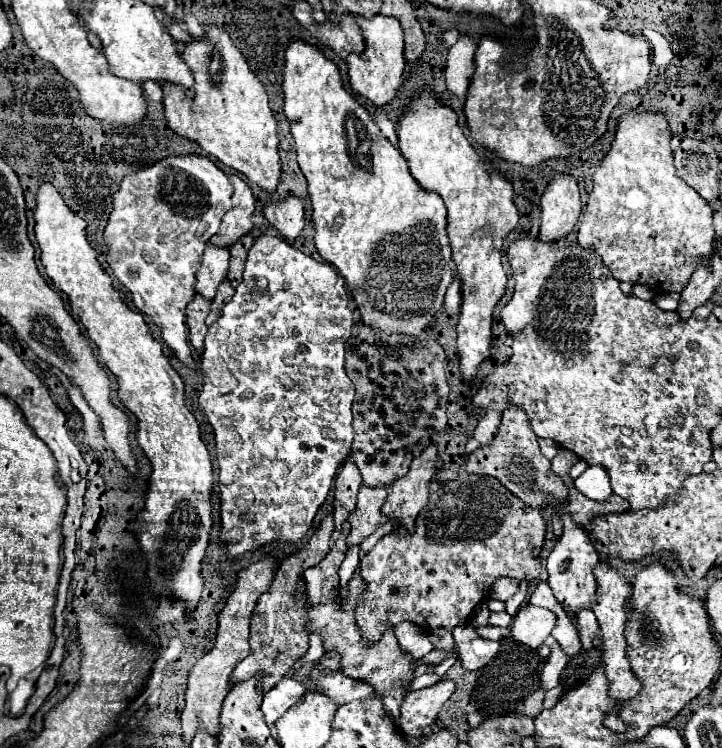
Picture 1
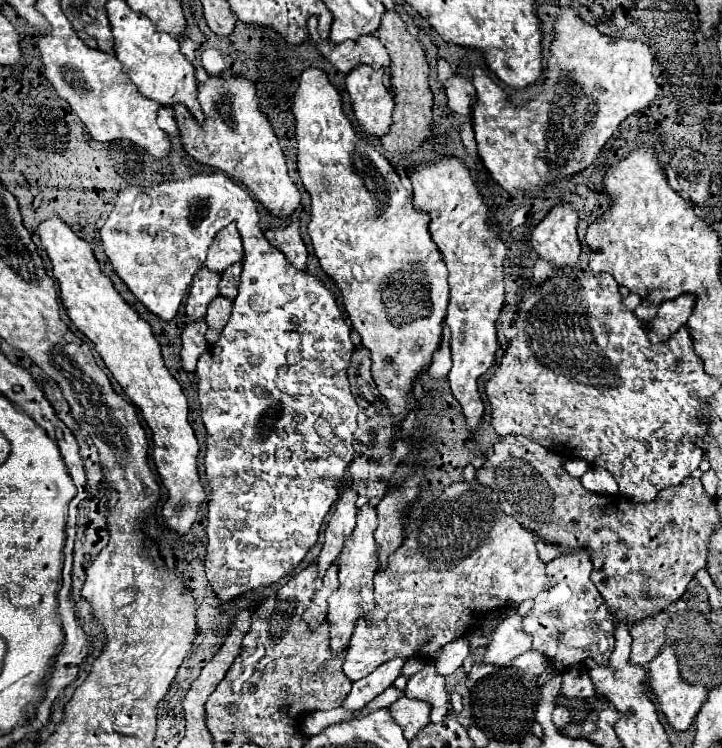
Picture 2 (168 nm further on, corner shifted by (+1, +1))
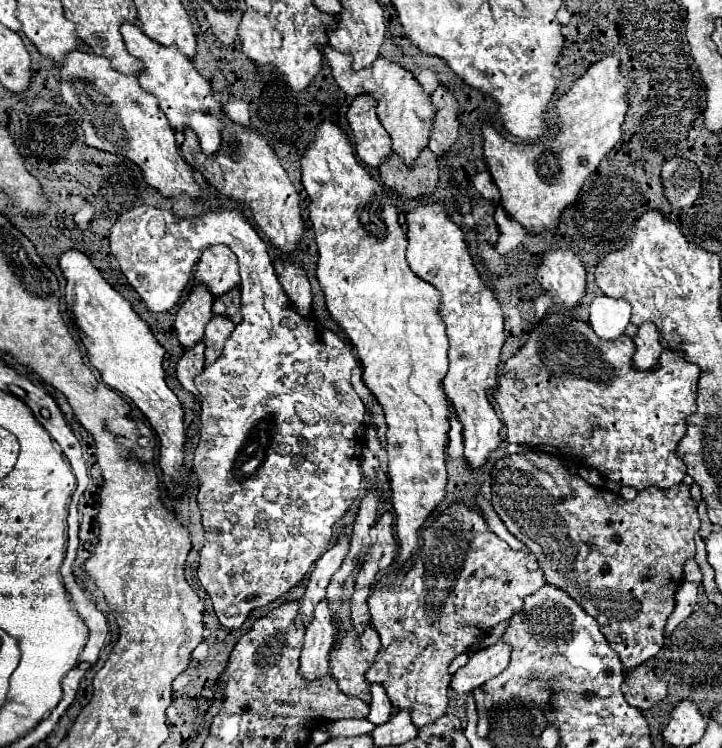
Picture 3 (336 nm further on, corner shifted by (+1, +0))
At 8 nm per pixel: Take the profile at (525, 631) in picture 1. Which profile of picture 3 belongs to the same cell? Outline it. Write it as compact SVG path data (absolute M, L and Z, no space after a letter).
M499 638L493 646L487 646L479 652L473 652L469 656L469 662L459 668L459 672L453 676L451 686L459 694L467 694L473 688L481 686L483 682L499 676L507 666L511 658L511 646Z

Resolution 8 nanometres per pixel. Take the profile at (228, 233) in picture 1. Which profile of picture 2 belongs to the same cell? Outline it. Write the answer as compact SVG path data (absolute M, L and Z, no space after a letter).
M227 225L221 229L207 253L205 265L213 273L223 273L227 267L239 263L243 259L243 243L235 229L235 225Z

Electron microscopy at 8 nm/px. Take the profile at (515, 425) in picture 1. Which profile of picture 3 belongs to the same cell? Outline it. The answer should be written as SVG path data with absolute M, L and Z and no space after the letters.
M525 450L521 454L507 454L507 456L503 456L501 460L495 462L495 466L491 470L491 496L493 496L491 504L493 504L495 512L499 514L499 518L505 522L507 530L513 536L517 536L537 556L539 566L541 566L541 570L545 574L545 580L549 584L553 584L553 586L559 586L569 596L573 596L583 606L583 610L599 622L599 628L605 634L609 646L619 654L619 658L623 662L623 670L631 670L631 668L635 668L635 666L639 666L643 662L649 662L649 660L653 660L657 656L657 652L665 644L663 630L665 630L665 622L667 622L669 614L675 608L675 592L683 584L685 562L695 556L695 542L693 542L693 538L699 532L699 524L701 524L699 516L697 516L697 502L693 500L687 484L681 482L681 484L675 484L675 486L671 486L667 490L657 488L657 486L649 486L643 492L639 492L639 496L635 500L625 500L619 494L615 494L609 488L605 488L605 486L597 488L597 486L591 486L589 482L585 482L581 476L573 478L559 458L555 458L551 454L545 454L545 452Z

